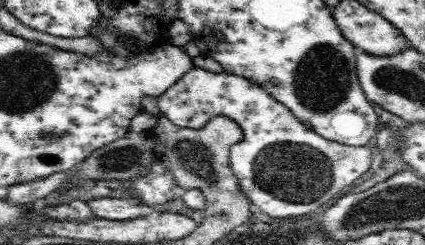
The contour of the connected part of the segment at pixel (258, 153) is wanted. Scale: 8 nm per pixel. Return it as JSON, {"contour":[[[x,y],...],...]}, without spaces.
{"contour":[[[193,66],[189,72],[178,80],[164,94],[156,97],[160,114],[170,119],[176,126],[182,128],[194,128],[200,130],[214,116],[223,114],[235,121],[242,129],[243,137],[230,146],[230,166],[242,194],[258,206],[261,212],[274,218],[286,218],[286,216],[300,216],[314,212],[322,204],[326,204],[332,196],[340,194],[340,190],[348,184],[352,184],[356,178],[360,178],[372,162],[374,152],[367,146],[349,146],[334,140],[328,140],[314,129],[310,129],[302,123],[290,108],[274,100],[268,92],[265,92],[258,84],[254,84],[244,76],[236,76],[223,71],[220,74]]]}

